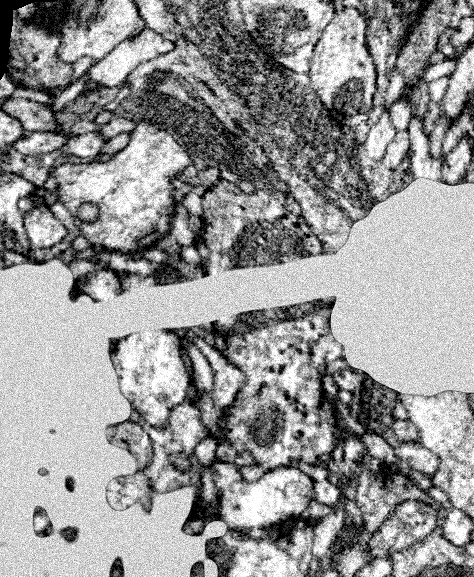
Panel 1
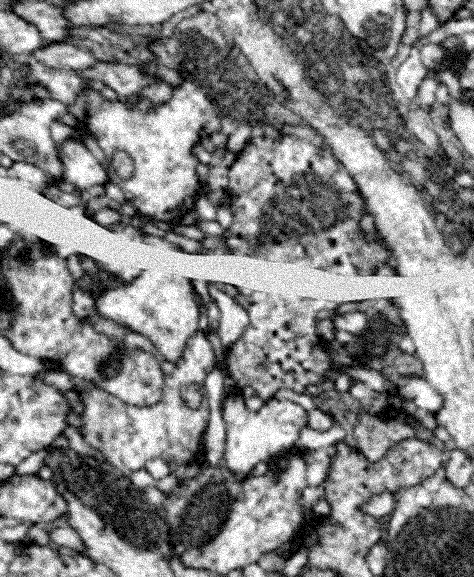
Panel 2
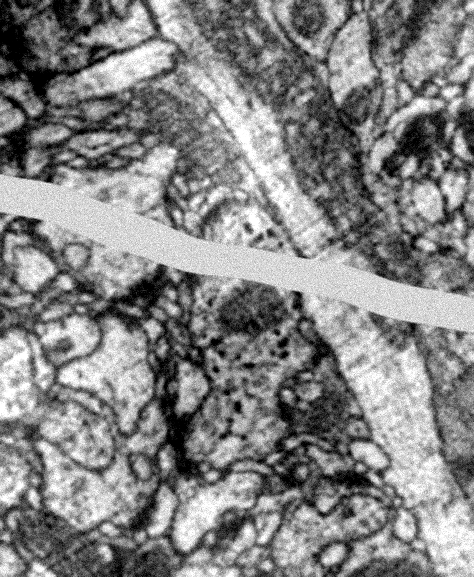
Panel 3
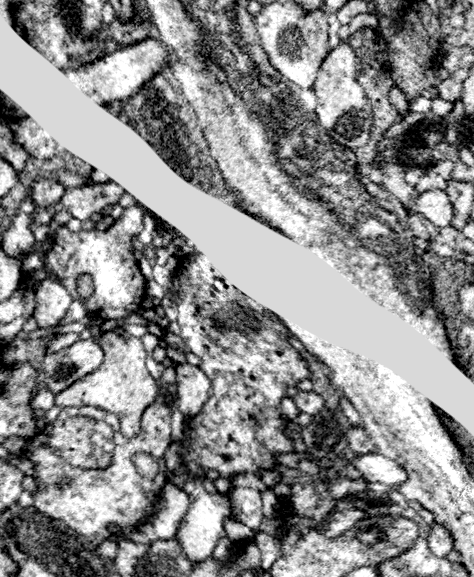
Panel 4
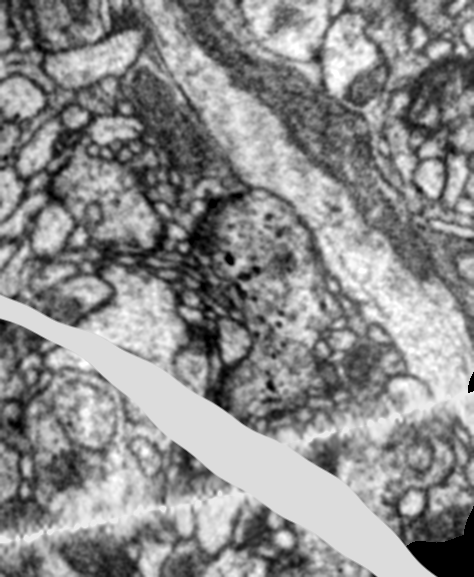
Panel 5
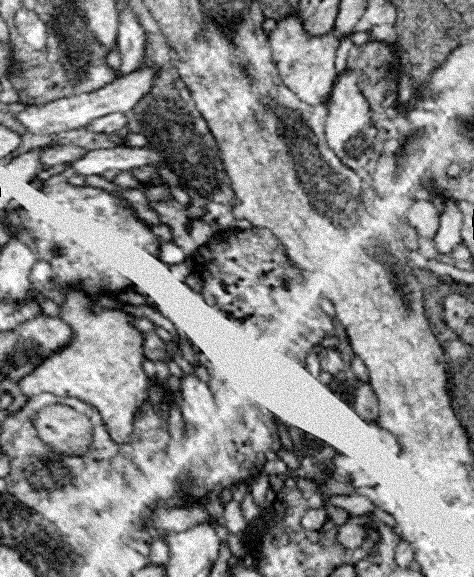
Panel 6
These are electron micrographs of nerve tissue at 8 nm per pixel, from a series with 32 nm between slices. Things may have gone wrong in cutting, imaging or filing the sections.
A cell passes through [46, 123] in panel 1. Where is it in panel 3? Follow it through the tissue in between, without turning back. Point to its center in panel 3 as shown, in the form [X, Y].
[23, 92]

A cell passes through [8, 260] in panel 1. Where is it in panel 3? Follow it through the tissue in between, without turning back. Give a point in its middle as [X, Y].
[10, 301]

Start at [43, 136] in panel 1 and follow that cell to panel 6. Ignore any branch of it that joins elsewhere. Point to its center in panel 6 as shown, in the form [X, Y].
[59, 154]

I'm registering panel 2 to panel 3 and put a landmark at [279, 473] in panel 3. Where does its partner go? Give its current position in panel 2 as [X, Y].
[318, 407]

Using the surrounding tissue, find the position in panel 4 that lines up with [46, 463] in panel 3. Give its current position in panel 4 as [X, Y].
[44, 472]

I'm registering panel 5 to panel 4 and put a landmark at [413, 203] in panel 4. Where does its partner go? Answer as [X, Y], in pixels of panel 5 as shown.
[412, 174]

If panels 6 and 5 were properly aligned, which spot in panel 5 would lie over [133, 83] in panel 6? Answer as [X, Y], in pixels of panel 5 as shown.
[121, 44]

